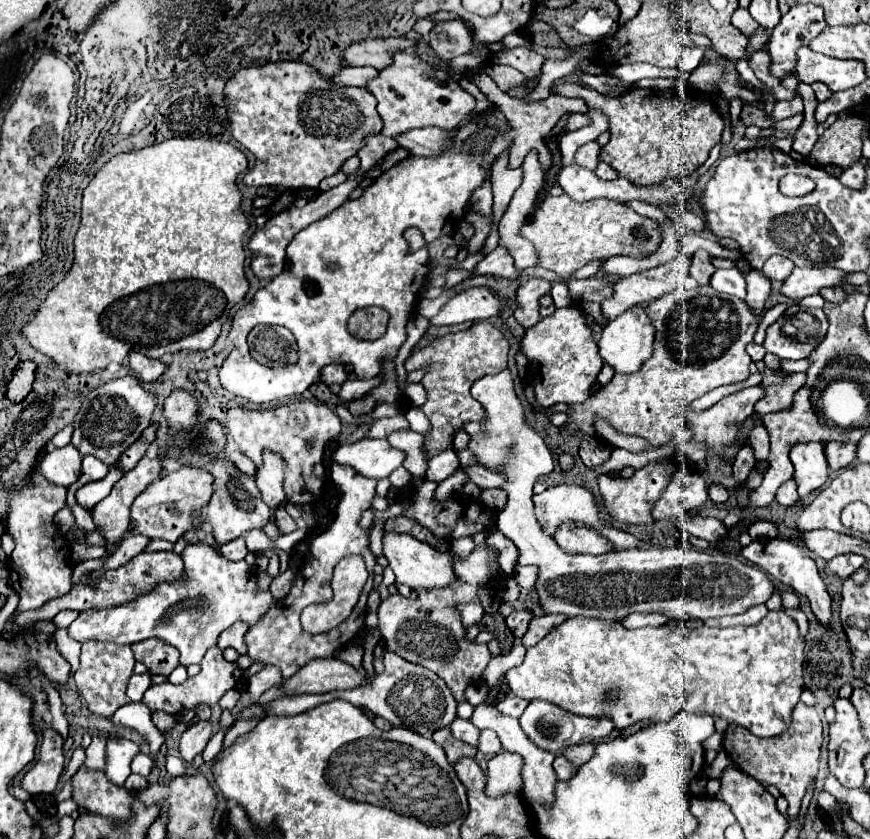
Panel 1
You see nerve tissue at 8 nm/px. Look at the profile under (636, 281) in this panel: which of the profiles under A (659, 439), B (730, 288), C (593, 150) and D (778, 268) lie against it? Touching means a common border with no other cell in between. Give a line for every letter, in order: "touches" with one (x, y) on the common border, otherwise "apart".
A: touches (668, 293)
B: apart
C: apart
D: apart

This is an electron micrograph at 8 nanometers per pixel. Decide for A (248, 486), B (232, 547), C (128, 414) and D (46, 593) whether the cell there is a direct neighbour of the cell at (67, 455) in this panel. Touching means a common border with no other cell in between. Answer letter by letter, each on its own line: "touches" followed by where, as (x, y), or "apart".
A: apart
B: apart
C: touches (76, 449)
D: touches (50, 481)

